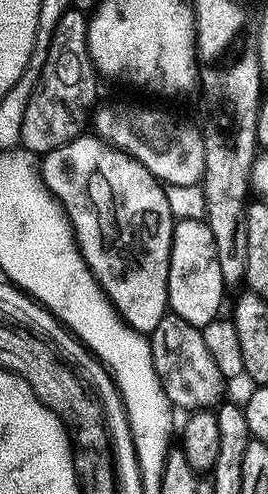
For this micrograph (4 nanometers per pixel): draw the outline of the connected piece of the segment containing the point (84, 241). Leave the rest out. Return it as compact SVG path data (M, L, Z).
M96 135L79 136L65 146L44 154L39 168L45 185L65 208L73 224L73 232L77 234L77 246L83 259L89 264L89 270L100 283L102 291L108 295L109 302L135 331L153 334L155 327L166 320L169 309L169 252L175 218L168 207L165 185L151 175L143 163Z

